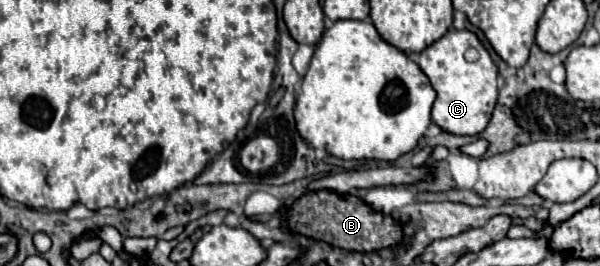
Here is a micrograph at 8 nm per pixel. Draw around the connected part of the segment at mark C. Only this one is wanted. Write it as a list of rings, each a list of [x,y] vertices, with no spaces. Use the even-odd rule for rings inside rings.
[[[448,30],[440,40],[420,52],[420,70],[430,78],[436,90],[436,102],[432,108],[432,120],[450,134],[478,136],[490,122],[492,110],[498,98],[498,68],[492,62],[488,50],[472,32]],[[476,48],[480,52],[478,62],[470,64],[464,60],[464,52]]]

